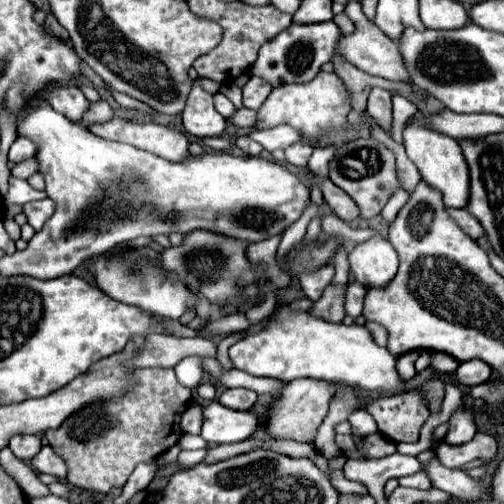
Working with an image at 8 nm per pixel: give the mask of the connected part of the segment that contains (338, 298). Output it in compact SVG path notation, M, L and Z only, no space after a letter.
M331 284L323 292L323 296L315 302L311 314L327 320L327 322L341 322L345 318L345 284Z

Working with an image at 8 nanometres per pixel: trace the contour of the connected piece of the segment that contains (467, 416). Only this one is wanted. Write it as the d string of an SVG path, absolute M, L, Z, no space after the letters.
M467 406L459 408L459 410L451 416L449 424L451 424L451 426L449 426L449 432L447 432L447 436L445 436L443 440L445 440L447 444L451 444L451 446L459 446L459 444L469 442L469 440L475 436L475 432L477 432L475 422L473 422L473 412L469 412Z

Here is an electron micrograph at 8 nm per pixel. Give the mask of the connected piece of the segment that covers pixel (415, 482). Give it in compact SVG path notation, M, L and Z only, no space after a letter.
M421 470L415 476L403 476L403 478L399 478L399 486L417 488L417 490L429 490L431 488L431 482L429 482L425 470Z

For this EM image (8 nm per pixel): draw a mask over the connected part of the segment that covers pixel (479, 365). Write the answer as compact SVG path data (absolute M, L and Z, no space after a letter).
M467 360L467 362L459 364L455 374L461 384L477 386L477 384L483 384L491 378L491 368L487 364L483 364L481 360Z

